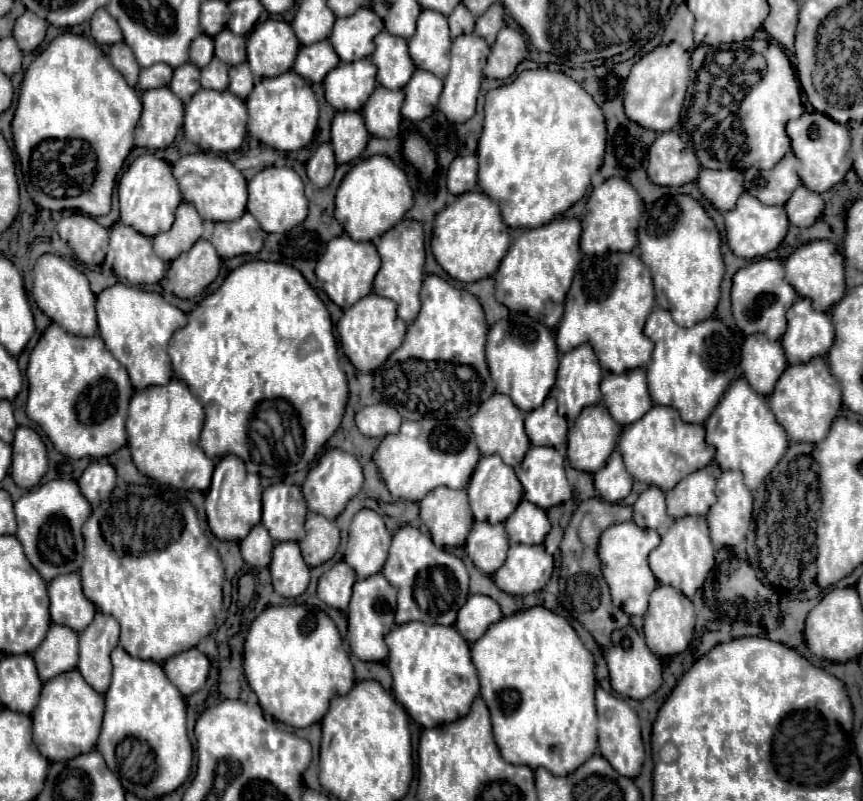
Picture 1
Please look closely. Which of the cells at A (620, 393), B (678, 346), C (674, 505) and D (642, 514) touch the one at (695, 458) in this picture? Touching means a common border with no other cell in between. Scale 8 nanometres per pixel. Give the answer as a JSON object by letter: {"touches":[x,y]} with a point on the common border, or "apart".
{"A":{"touches":[640,418]},"B":{"touches":[678,413]},"C":{"touches":[686,475]},"D":{"touches":[657,486]}}

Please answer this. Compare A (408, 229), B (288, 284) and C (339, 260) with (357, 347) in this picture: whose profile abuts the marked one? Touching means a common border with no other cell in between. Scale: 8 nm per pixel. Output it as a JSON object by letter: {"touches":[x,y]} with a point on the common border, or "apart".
{"A":{"touches":[394,302]},"B":{"touches":[338,341]},"C":{"touches":[357,300]}}

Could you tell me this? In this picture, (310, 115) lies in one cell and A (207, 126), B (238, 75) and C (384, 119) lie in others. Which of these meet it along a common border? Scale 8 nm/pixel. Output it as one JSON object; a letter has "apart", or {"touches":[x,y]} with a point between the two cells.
{"A":{"touches":[247,118]},"B":{"touches":[251,90]},"C":"apart"}

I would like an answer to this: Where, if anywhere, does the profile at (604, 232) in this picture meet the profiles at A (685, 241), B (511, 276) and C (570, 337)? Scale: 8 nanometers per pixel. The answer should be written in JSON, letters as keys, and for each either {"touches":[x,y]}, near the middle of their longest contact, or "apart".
{"A":{"touches":[638,227]},"B":{"touches":[580,237]},"C":{"touches":[608,253]}}

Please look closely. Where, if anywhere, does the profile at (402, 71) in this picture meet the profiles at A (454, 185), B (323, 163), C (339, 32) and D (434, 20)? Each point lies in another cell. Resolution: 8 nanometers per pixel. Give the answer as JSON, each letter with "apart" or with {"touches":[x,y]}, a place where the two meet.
{"A":"apart","B":"apart","C":{"touches":[374,42]},"D":{"touches":[409,54]}}

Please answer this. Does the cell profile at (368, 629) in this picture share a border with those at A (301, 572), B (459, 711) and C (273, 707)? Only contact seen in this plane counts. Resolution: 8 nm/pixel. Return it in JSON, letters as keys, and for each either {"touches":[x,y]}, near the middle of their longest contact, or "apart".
{"A":"apart","B":{"touches":[386,643]},"C":{"touches":[346,646]}}

